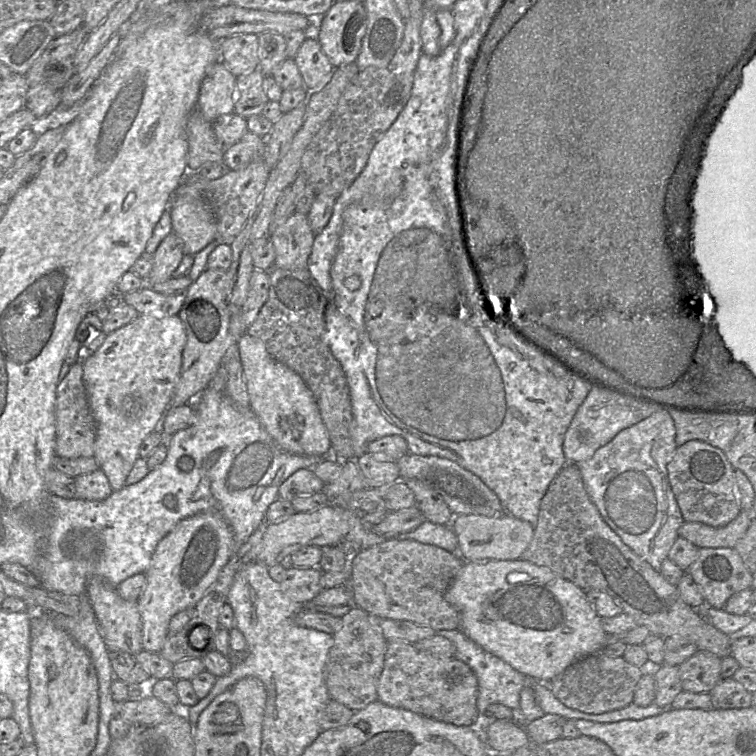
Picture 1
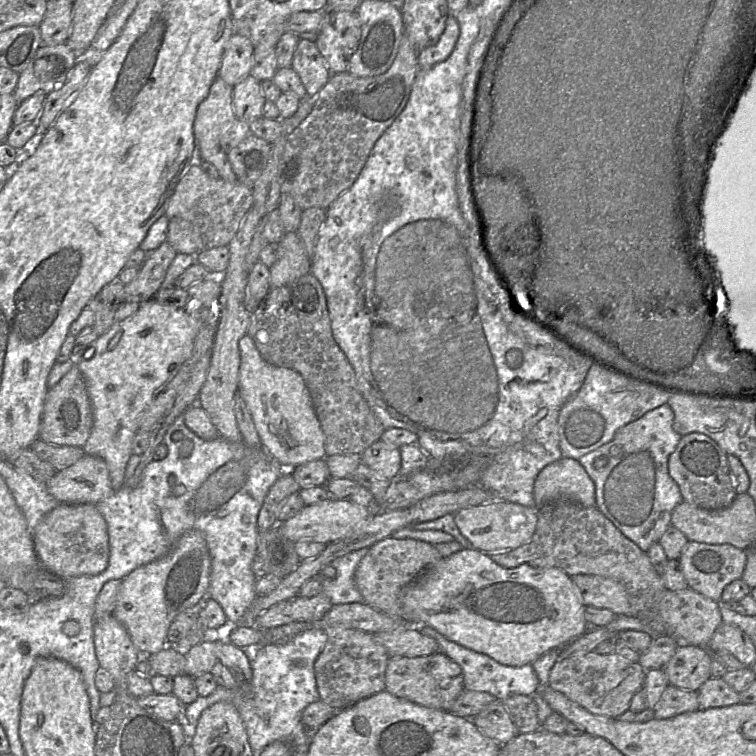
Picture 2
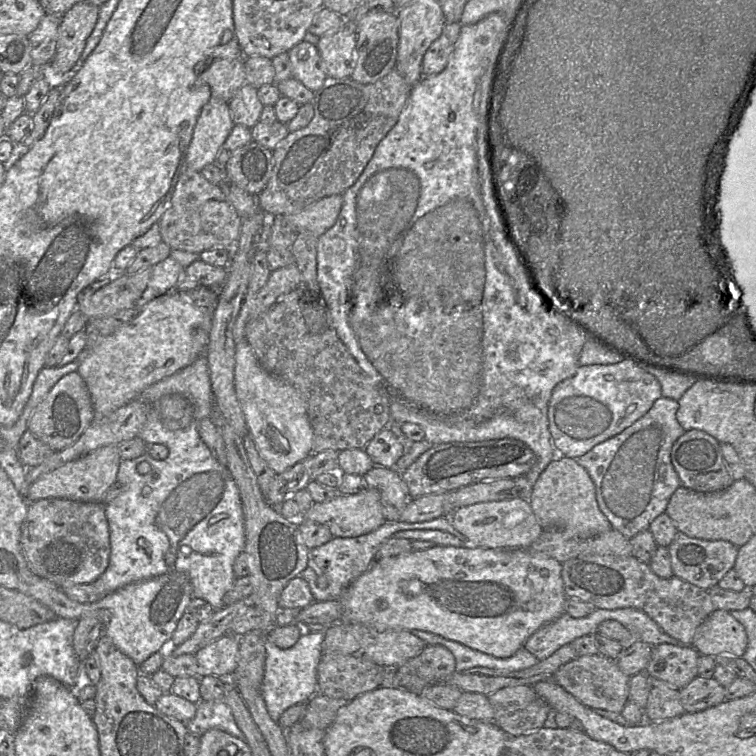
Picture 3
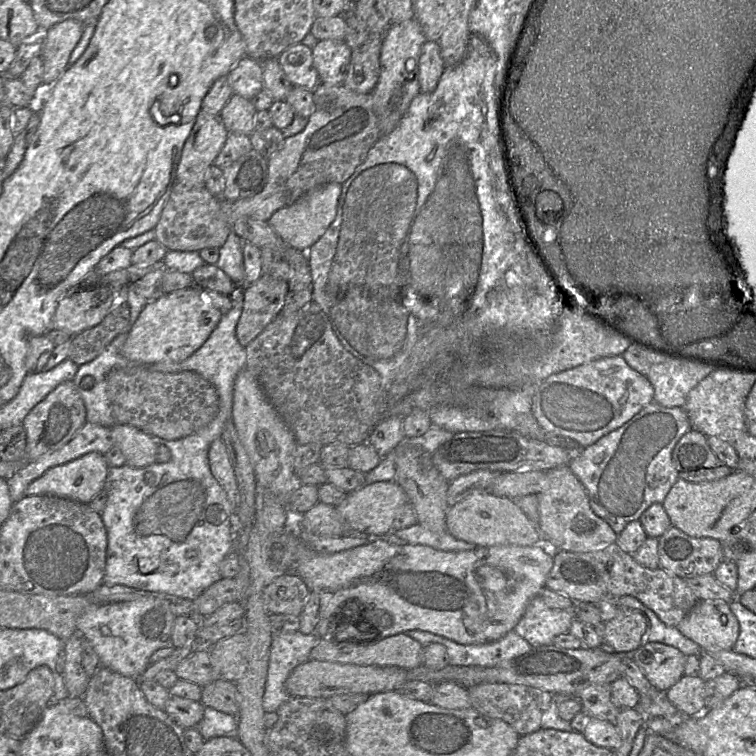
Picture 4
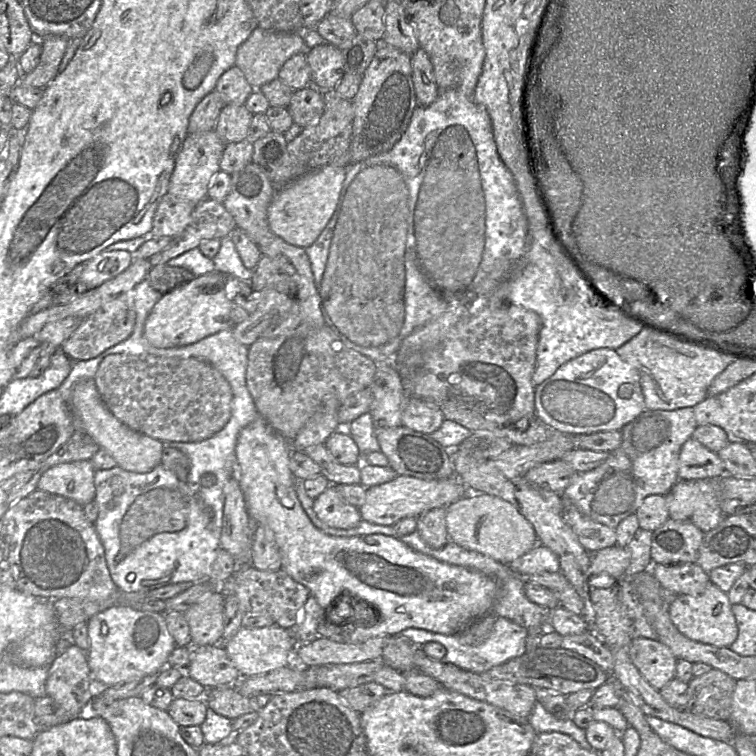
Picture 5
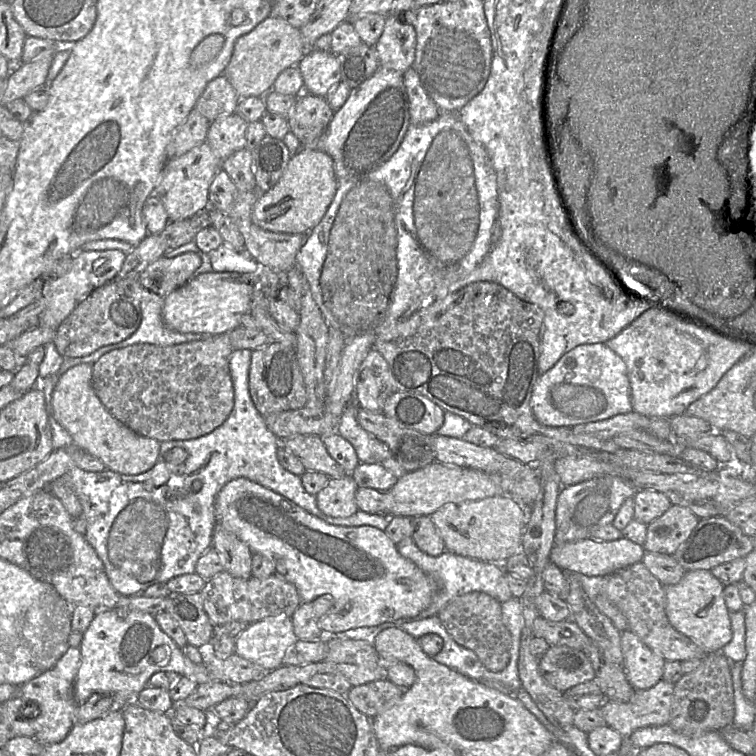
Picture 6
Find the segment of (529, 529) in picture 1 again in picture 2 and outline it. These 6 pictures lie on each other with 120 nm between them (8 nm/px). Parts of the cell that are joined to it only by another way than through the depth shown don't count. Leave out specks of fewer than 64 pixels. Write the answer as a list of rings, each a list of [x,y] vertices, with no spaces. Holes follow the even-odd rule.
[[[493,500],[459,510],[454,514],[454,521],[460,533],[472,544],[472,549],[502,552],[517,549],[532,538],[537,527],[537,510],[503,500]]]

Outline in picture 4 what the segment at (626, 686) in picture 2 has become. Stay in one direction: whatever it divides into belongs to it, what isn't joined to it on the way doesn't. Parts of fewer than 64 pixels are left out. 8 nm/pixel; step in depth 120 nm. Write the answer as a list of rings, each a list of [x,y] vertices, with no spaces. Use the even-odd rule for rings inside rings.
[[[609,684],[589,685],[574,697],[581,701],[582,711],[590,717],[614,722],[621,710],[612,702]]]

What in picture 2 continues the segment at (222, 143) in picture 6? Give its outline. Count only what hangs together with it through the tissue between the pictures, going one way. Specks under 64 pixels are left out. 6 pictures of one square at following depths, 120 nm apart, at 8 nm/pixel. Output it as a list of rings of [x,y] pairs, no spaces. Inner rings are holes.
[[[248,75],[233,87],[232,99],[237,119],[251,123],[262,117],[266,99],[261,89],[261,82],[253,76]]]

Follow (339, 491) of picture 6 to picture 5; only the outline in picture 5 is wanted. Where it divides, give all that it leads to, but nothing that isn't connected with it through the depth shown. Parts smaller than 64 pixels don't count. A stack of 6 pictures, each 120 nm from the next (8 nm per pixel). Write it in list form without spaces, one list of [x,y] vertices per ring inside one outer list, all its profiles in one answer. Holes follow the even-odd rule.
[[[332,484],[314,500],[313,510],[331,528],[355,528],[362,520],[359,509],[348,504]]]

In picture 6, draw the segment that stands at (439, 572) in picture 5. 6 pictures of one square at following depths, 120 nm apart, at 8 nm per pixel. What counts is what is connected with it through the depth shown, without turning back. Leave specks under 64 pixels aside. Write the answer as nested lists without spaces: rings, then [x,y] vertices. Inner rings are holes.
[[[239,477],[226,483],[215,498],[214,509],[217,525],[233,533],[253,554],[267,558],[275,568],[274,575],[279,575],[297,588],[302,603],[309,603],[321,596],[331,598],[329,612],[318,622],[324,638],[362,637],[359,632],[381,624],[399,624],[418,618],[438,591],[435,580],[403,557],[384,531],[368,525],[343,527],[328,524],[286,497],[247,478]]]

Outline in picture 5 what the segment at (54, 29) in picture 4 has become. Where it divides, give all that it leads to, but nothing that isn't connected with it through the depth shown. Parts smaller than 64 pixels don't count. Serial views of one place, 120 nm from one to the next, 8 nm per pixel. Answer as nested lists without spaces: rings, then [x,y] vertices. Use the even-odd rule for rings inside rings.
[[[49,35],[41,40],[41,55],[37,66],[28,74],[22,74],[19,84],[45,88],[59,73],[59,65],[68,46],[69,39],[60,35]]]

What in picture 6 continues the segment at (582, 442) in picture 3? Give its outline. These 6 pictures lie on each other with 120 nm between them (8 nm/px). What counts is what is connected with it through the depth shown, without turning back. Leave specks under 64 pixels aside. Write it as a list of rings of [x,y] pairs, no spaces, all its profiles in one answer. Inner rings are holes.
[[[582,344],[565,353],[534,385],[531,409],[545,426],[574,427],[633,410],[627,366],[606,344]]]

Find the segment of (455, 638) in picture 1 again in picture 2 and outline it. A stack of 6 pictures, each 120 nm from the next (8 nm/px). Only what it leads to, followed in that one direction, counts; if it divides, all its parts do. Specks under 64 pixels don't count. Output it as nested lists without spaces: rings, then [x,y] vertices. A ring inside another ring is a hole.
[[[417,626],[423,635],[433,638],[438,646],[439,652],[457,663],[463,674],[464,689],[476,692],[488,693],[498,700],[505,700],[511,695],[536,695],[539,691],[539,681],[532,664],[521,667],[511,667],[498,663],[489,656],[465,648],[438,633],[432,627]]]

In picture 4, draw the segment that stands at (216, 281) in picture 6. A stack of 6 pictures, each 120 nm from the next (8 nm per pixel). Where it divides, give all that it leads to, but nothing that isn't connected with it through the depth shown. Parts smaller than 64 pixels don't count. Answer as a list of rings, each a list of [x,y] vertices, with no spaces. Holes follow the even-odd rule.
[[[196,285],[165,293],[148,303],[128,330],[122,354],[140,364],[181,362],[198,350],[218,325],[223,313],[213,304],[211,293]]]

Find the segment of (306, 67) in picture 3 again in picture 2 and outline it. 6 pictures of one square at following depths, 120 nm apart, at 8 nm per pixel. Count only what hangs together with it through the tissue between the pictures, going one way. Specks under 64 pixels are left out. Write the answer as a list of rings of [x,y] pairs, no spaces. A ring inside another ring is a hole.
[[[305,39],[298,42],[291,67],[300,77],[309,97],[315,97],[332,75],[316,43]]]

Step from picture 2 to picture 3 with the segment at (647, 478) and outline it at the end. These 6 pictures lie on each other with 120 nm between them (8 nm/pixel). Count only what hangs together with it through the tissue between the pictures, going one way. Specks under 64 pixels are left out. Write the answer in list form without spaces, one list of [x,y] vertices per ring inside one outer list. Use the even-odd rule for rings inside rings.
[[[645,362],[639,364],[657,378],[662,397],[655,401],[646,414],[621,433],[574,458],[588,472],[595,485],[600,511],[612,528],[628,540],[637,533],[648,530],[650,523],[666,511],[671,496],[682,485],[671,462],[673,444],[686,432],[676,419],[678,400],[702,378]]]

